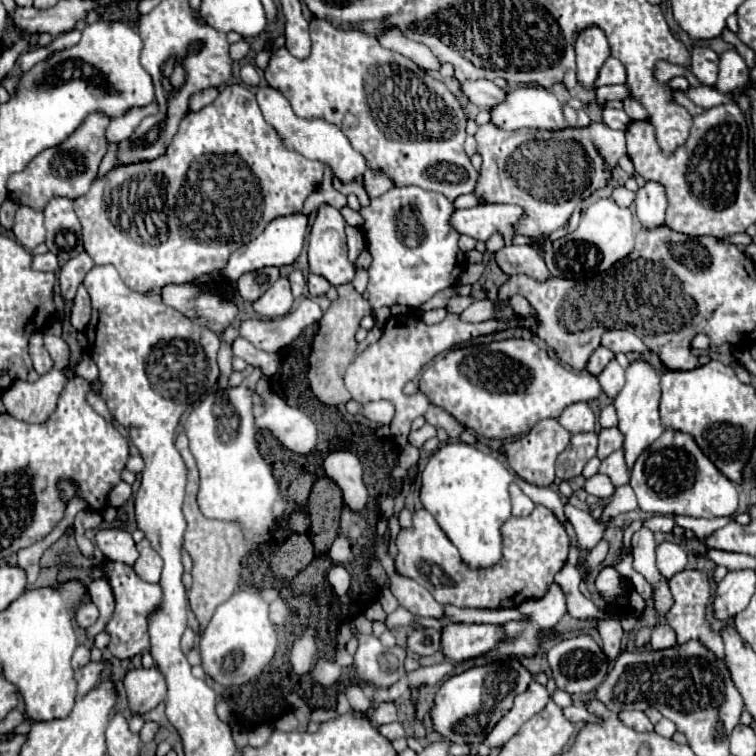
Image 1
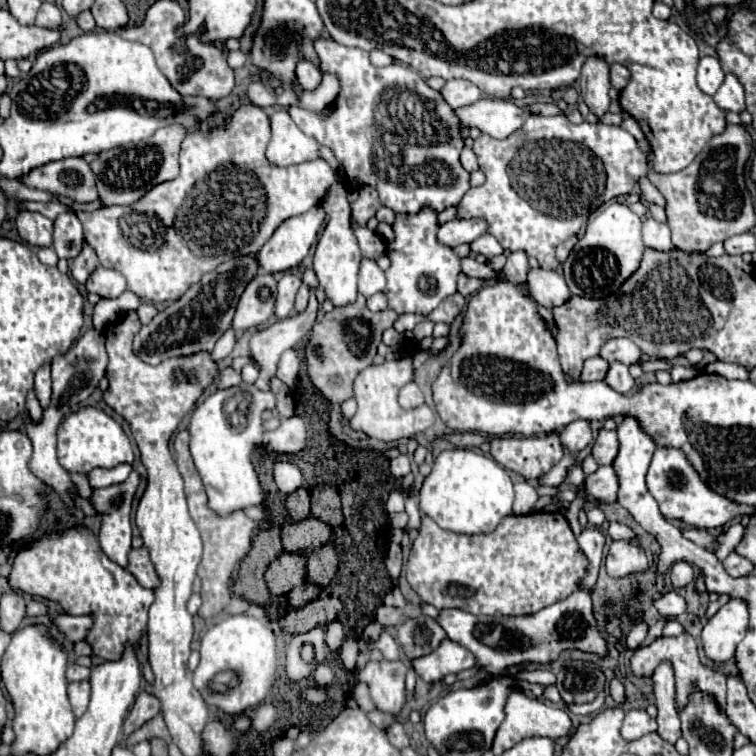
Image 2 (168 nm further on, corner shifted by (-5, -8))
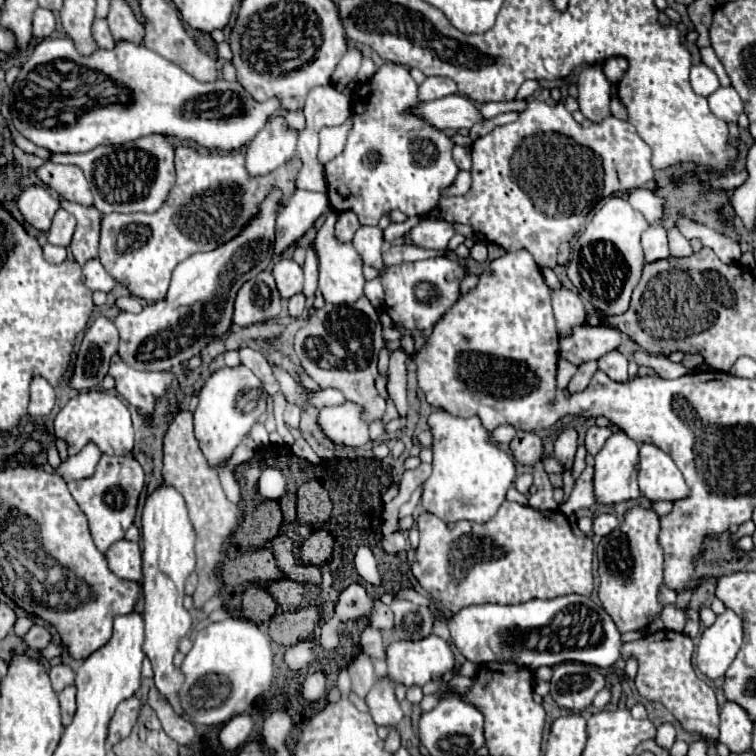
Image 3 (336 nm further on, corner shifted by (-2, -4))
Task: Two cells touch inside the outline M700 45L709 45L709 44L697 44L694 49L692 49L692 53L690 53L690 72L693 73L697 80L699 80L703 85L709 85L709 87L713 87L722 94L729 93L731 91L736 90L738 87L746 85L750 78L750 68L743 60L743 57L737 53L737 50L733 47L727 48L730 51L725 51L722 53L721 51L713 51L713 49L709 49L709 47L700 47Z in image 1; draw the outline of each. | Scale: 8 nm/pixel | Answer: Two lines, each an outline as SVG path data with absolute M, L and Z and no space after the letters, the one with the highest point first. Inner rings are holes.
M697 44L692 53L690 53L690 72L693 73L697 80L699 80L703 85L709 85L713 87L718 79L719 75L719 51L713 51L709 47L700 47L700 45L709 45L709 44Z
M733 47L727 48L730 51L719 51L719 75L714 88L722 94L736 90L746 85L750 78L750 68Z

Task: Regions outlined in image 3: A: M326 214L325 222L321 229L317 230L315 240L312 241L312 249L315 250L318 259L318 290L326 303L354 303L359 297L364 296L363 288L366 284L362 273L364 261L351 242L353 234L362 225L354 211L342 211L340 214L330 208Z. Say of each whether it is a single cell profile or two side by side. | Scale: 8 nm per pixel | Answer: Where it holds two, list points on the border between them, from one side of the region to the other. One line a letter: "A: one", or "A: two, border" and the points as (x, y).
A: two, border (340, 214), (334, 224), (334, 234), (340, 240), (350, 242)

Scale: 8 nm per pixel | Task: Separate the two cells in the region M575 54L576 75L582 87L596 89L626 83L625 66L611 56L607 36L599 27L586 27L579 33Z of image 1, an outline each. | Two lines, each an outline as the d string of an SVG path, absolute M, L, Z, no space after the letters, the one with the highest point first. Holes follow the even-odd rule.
M596 26L583 29L577 36L575 54L578 83L585 88L594 88L597 74L611 56L605 32Z
M609 56L595 80L594 88L604 87L611 84L626 83L626 69L623 63L613 56Z

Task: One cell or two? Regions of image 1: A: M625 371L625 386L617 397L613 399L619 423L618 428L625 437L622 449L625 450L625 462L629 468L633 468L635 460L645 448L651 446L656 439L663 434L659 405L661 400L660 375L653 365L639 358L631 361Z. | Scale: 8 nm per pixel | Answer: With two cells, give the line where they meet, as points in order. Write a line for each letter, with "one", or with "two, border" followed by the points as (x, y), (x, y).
A: one

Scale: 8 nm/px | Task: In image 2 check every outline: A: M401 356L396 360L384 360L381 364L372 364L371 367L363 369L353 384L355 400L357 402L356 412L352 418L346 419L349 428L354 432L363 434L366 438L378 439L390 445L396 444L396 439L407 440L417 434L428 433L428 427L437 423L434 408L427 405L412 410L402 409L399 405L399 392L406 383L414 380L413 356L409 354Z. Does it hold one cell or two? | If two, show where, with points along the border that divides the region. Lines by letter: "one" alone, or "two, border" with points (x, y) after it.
A: one

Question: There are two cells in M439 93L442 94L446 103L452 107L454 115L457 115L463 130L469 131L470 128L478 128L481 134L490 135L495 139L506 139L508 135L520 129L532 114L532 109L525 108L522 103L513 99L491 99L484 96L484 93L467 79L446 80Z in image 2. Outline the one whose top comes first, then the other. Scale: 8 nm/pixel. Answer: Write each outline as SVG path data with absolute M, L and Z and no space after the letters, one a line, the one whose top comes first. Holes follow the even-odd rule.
M460 78L446 80L439 93L452 107L452 110L457 109L457 107L470 106L484 96L484 93L472 82Z
M483 96L482 99L470 106L457 107L453 111L454 115L457 115L463 130L469 131L470 128L478 128L481 134L490 135L495 139L506 139L508 135L520 129L532 114L532 109L525 108L518 101L513 99L491 99L488 96Z

